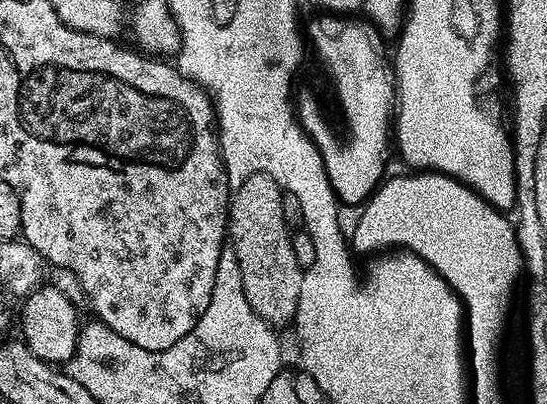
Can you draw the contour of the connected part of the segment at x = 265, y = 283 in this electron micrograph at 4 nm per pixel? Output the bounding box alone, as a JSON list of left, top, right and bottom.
[227,169,304,329]

